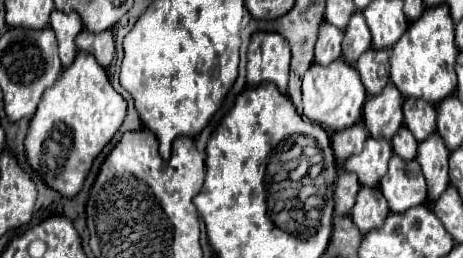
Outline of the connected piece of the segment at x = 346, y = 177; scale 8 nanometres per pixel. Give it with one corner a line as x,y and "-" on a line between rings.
339,171
339,179
335,185
335,215
349,215
355,205
357,193
361,185
353,173

